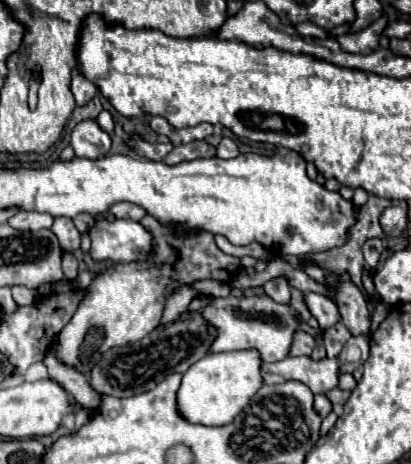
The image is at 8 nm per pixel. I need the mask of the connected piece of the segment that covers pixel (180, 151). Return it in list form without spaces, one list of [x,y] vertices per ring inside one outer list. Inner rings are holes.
[[[193,141],[187,145],[177,145],[173,151],[163,159],[167,165],[177,165],[181,161],[193,161],[199,157],[215,157],[215,147],[205,141]]]

